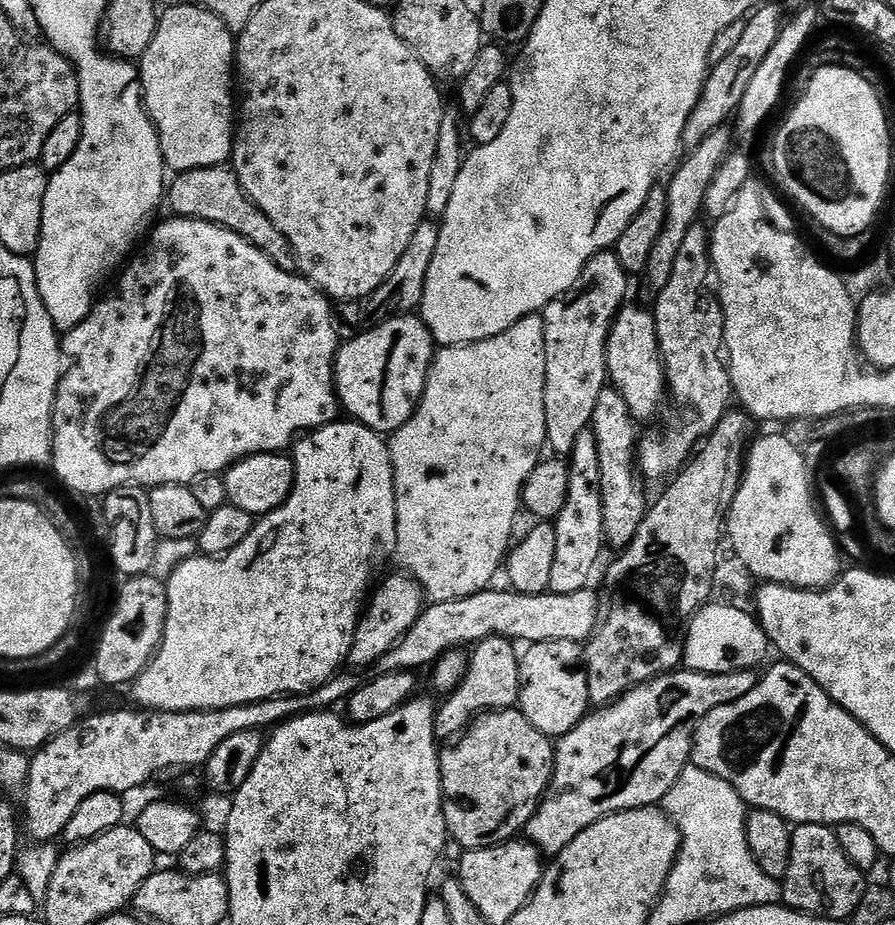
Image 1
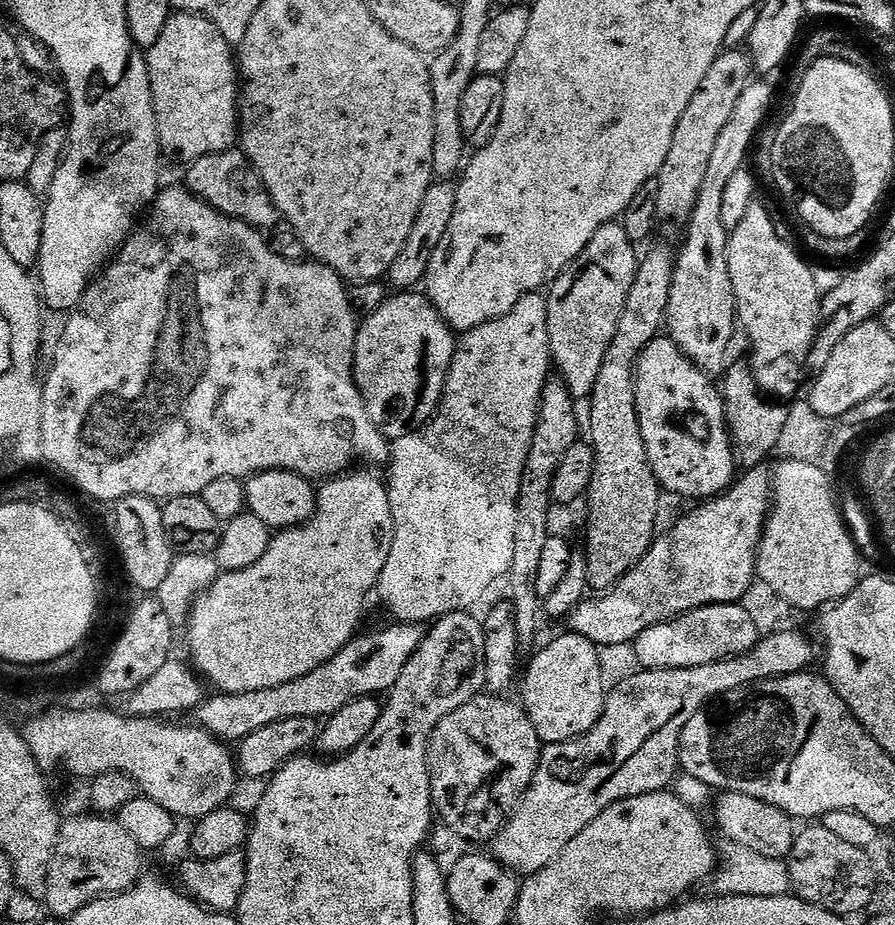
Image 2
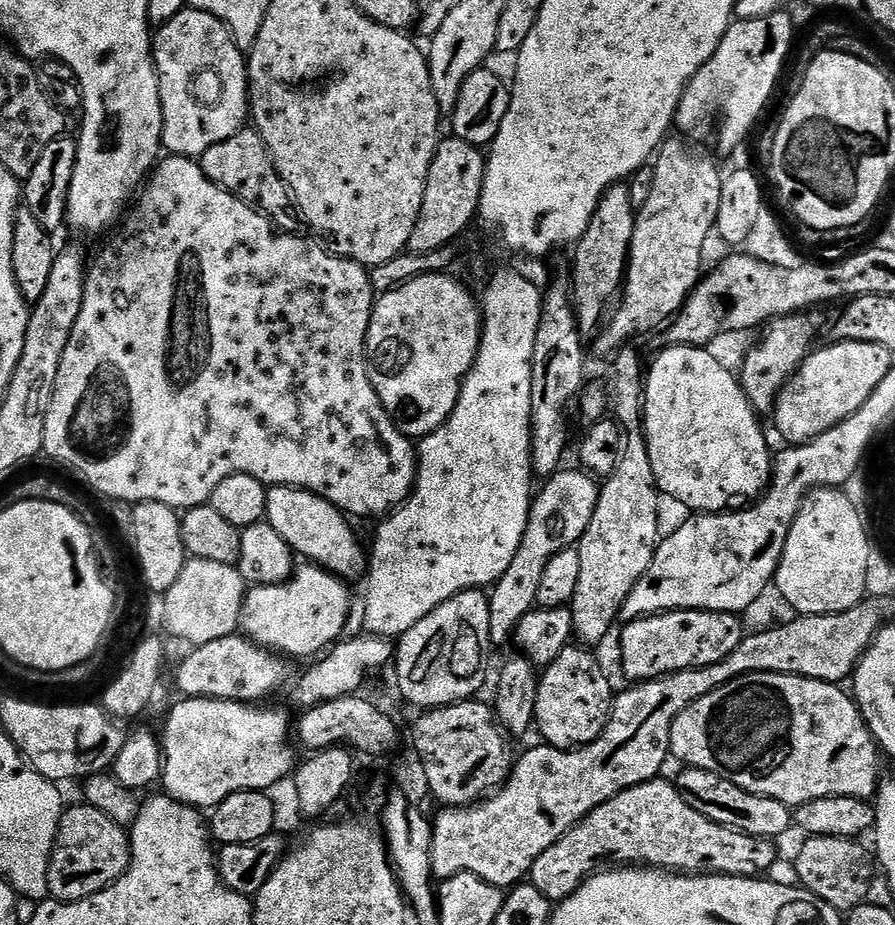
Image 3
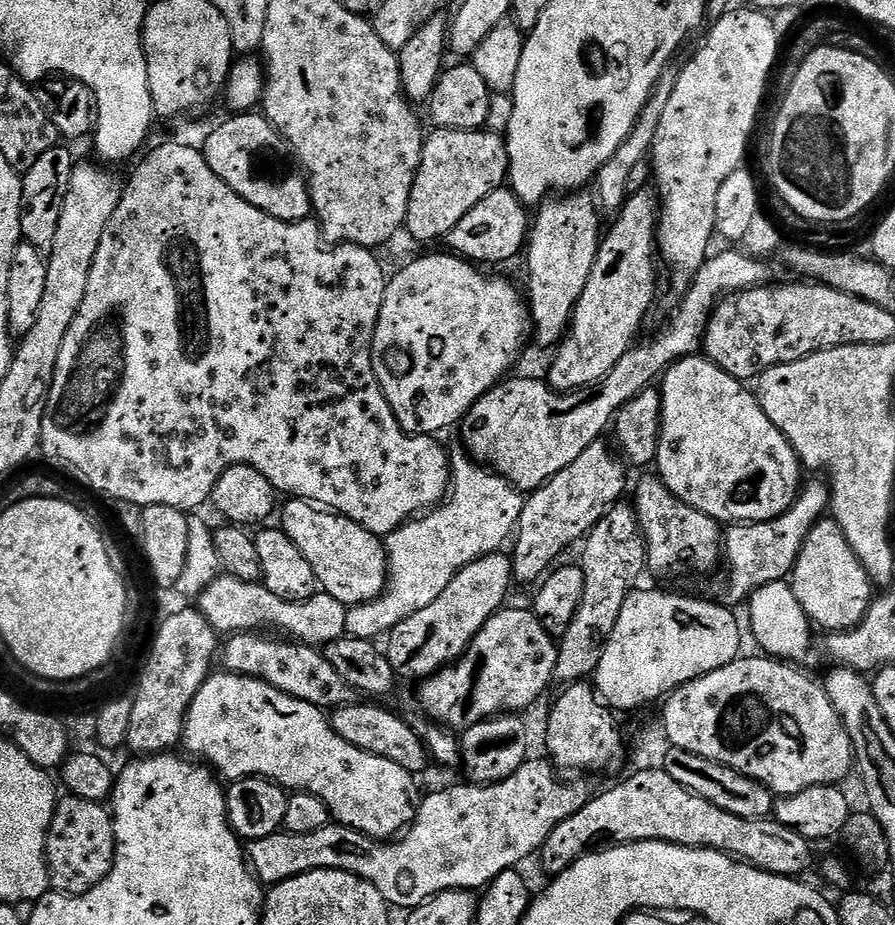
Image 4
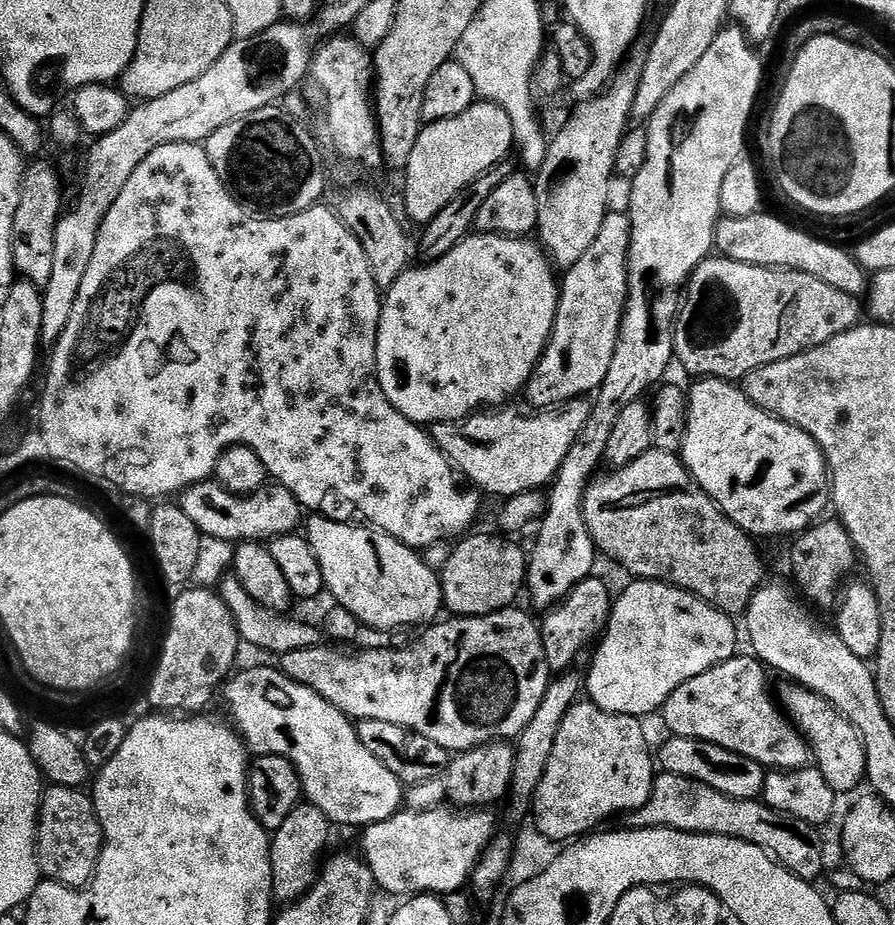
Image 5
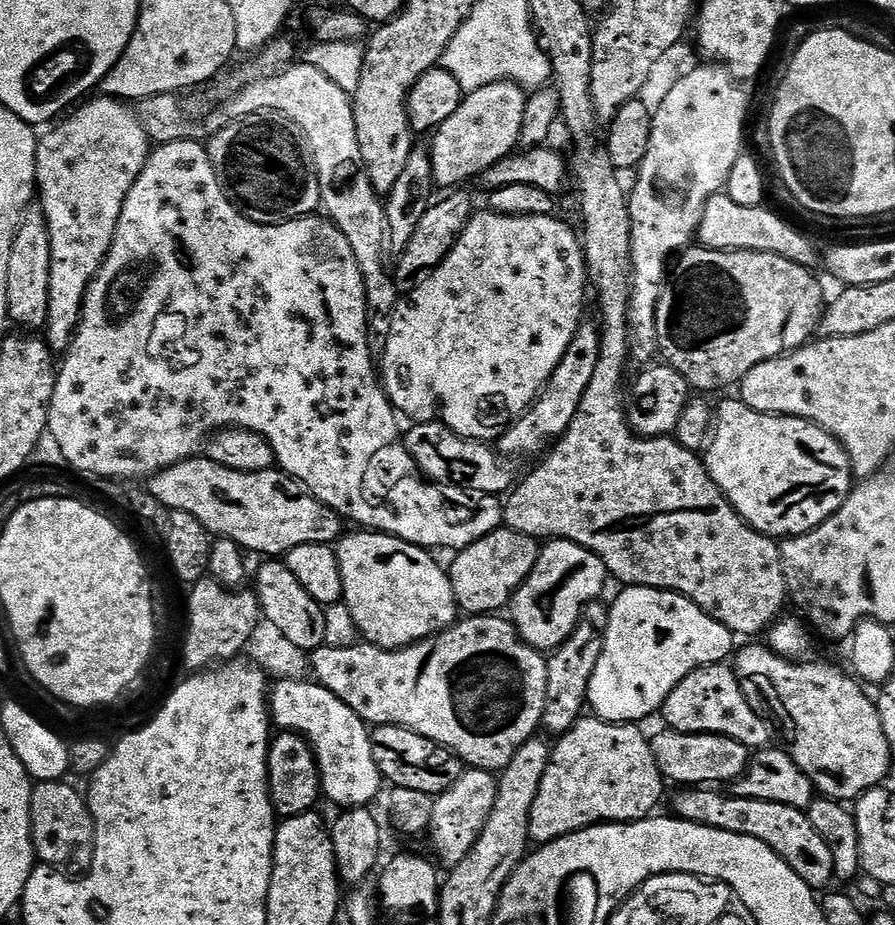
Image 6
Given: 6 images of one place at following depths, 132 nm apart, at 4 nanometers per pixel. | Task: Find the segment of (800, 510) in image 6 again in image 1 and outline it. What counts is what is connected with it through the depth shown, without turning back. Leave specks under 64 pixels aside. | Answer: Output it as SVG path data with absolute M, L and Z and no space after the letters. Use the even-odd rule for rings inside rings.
M625 303L612 324L606 346L606 366L611 387L626 398L626 406L630 406L632 417L644 422L659 414L660 399L668 392L668 378L664 375L664 359L660 357L655 315L649 309L647 312L632 303Z

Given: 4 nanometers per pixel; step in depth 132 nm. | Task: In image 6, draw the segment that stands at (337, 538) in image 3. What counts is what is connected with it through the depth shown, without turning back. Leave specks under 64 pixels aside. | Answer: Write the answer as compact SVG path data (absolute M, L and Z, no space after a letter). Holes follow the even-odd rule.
M352 530L349 534L341 535L338 543L335 545L336 557L340 563L342 570L342 590L344 591L344 599L342 603L350 610L350 614L356 623L356 631L369 644L377 644L379 648L405 648L411 644L417 644L419 640L427 640L435 637L438 632L445 632L447 628L451 628L458 619L458 609L456 599L454 598L454 586L452 585L452 577L444 568L435 560L433 553L426 548L419 548L405 540L399 540L397 536L388 536L385 532L373 532L371 530Z

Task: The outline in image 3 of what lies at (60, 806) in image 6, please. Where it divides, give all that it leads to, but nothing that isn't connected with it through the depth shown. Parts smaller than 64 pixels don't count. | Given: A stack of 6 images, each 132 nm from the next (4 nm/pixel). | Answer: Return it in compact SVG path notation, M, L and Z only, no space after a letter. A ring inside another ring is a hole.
M79 802L65 807L58 822L58 834L52 847L48 867L48 894L51 899L73 904L82 898L90 898L110 887L128 868L132 861L132 845L129 833L114 822L102 810Z

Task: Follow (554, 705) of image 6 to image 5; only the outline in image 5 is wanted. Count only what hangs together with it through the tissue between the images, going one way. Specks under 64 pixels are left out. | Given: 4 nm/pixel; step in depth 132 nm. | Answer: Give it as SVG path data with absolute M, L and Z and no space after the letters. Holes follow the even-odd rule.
M593 574L578 582L578 586L574 586L574 590L565 600L543 613L544 620L542 616L539 625L542 634L542 650L546 650L546 666L549 673L563 674L573 671L577 667L576 659L588 647L589 651L608 627L614 592L611 592L607 582L599 580L598 576Z

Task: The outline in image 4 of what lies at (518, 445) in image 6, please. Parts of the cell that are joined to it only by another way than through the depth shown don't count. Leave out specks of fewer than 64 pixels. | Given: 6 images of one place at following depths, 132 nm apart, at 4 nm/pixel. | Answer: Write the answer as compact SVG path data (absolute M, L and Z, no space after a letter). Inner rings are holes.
M646 187L639 192L629 195L624 205L620 208L616 220L612 224L612 229L603 233L600 241L600 249L596 255L594 262L594 270L590 270L590 282L586 282L586 290L582 290L582 298L578 298L578 306L574 306L574 314L572 315L572 324L564 333L564 339L560 341L555 349L556 357L552 360L552 365L548 368L548 376L546 382L555 392L575 392L577 388L588 388L592 384L598 383L602 378L606 378L606 374L610 374L610 370L614 370L618 366L620 359L633 347L636 335L640 332L640 327L644 324L644 319L648 316L648 311L652 308L652 303L656 300L656 264L658 265L658 196L651 187Z

